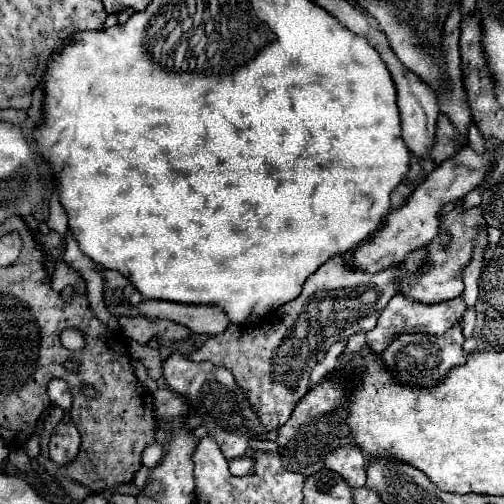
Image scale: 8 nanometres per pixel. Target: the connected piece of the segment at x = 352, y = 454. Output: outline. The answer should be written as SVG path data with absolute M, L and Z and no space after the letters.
M356 445L338 447L326 457L324 465L326 469L332 469L338 475L342 475L352 487L366 485L366 463L364 463L362 451Z

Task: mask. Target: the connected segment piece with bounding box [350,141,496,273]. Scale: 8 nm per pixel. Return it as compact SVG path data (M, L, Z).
M486 141L484 153L474 153L472 145L466 143L454 157L436 165L436 169L426 175L426 179L414 189L414 193L406 199L406 203L394 209L392 213L388 213L382 229L372 239L360 243L354 249L350 269L364 271L364 273L376 273L376 271L388 269L404 261L404 255L408 255L410 251L424 247L430 239L434 239L438 235L438 215L442 205L448 201L458 201L466 197L468 191L472 191L484 181L484 175L494 163L494 151L496 151L496 145L492 141Z

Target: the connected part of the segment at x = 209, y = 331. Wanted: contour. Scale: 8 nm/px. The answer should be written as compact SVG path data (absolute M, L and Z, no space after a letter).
M146 299L138 305L138 311L150 317L176 321L200 335L218 335L230 325L228 315L218 305L184 305L162 299Z

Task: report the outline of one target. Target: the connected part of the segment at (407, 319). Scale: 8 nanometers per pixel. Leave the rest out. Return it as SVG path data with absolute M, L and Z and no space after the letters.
M394 295L386 309L378 317L378 325L368 333L368 347L374 351L374 355L382 355L382 351L392 343L394 337L400 333L428 333L428 335L444 335L450 327L462 320L462 316L467 309L462 296L438 303L436 305L422 305L408 301L400 295Z

